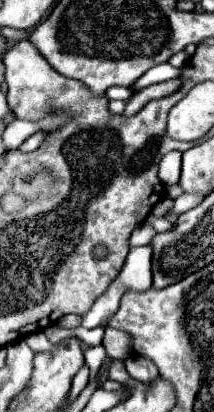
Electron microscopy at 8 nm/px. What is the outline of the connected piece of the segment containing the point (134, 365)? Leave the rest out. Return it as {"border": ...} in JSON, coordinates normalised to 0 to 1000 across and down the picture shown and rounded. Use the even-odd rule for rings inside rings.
{"border":[[[607,864],[589,874],[589,898],[626,922],[673,927],[673,932],[701,932],[701,922],[729,927],[729,917],[738,917],[729,888],[692,869],[664,869],[664,864]]]}

